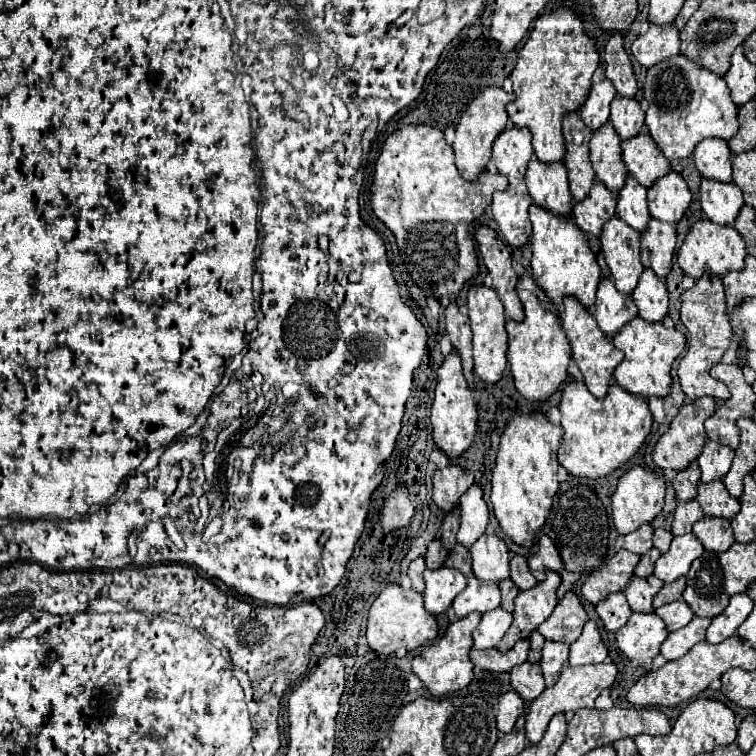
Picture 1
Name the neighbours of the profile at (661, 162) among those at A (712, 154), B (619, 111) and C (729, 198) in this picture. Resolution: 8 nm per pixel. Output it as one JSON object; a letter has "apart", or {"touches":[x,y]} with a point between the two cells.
{"A":"apart","B":{"touches":[632,136]},"C":"apart"}

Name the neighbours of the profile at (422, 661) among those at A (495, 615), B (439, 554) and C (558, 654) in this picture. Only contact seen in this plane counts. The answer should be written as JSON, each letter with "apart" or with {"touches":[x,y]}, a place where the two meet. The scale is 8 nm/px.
{"A":{"touches":[474,630]},"B":"apart","C":"apart"}

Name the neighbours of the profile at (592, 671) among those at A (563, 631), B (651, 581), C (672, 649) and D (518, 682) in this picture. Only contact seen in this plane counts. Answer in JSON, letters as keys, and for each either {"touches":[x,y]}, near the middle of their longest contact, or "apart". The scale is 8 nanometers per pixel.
{"A":"apart","B":"apart","C":"apart","D":{"touches":[539,693]}}

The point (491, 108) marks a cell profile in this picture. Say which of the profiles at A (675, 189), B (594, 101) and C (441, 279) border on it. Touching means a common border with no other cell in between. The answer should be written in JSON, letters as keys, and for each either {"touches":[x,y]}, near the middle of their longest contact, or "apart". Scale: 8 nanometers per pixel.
{"A":"apart","B":"apart","C":{"touches":[459,170]}}

